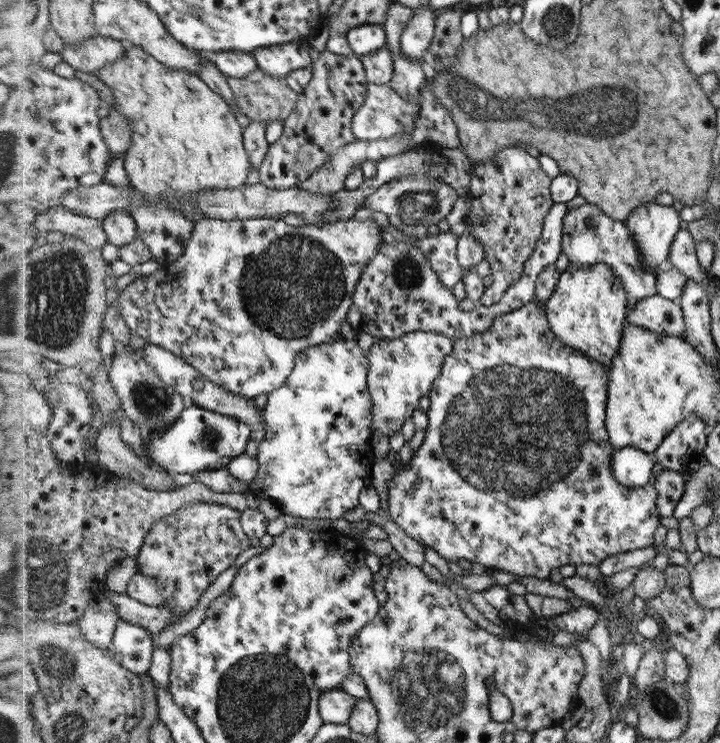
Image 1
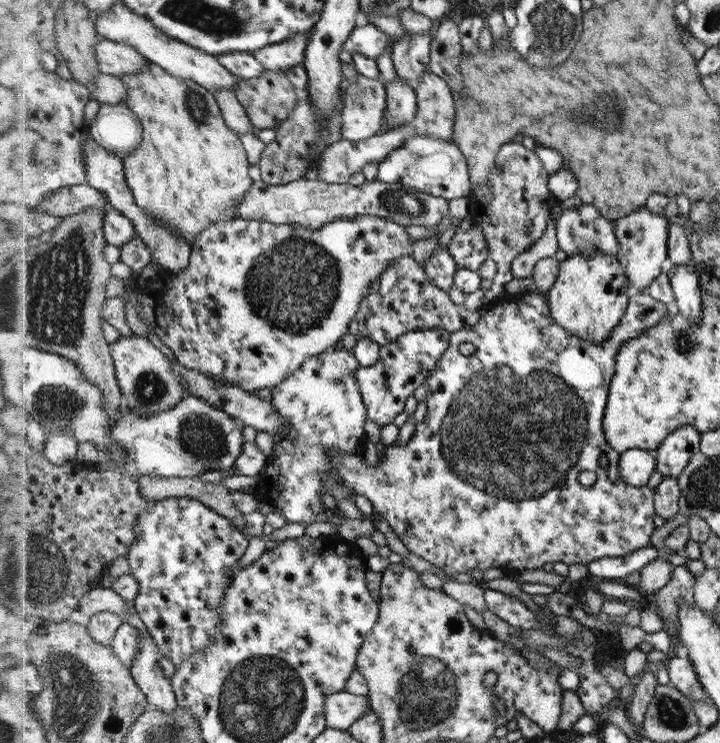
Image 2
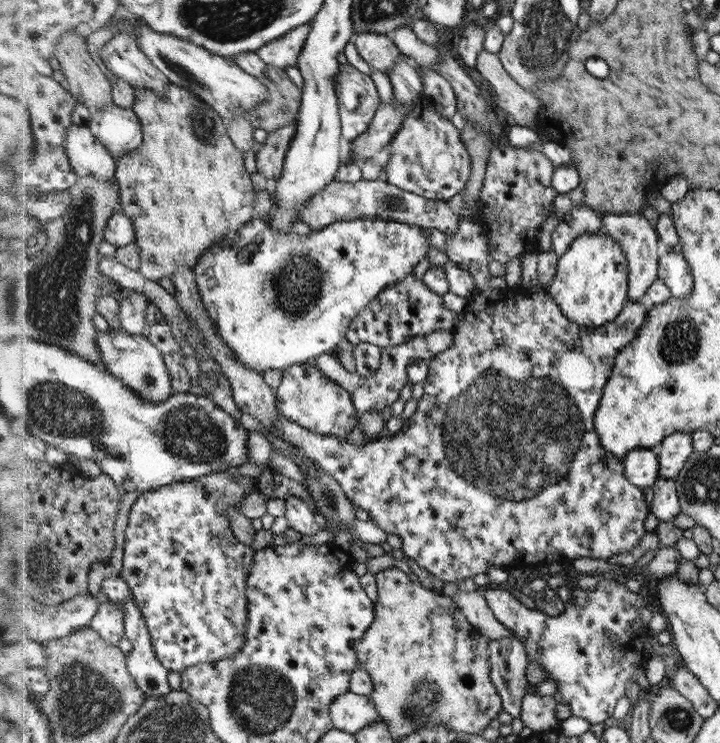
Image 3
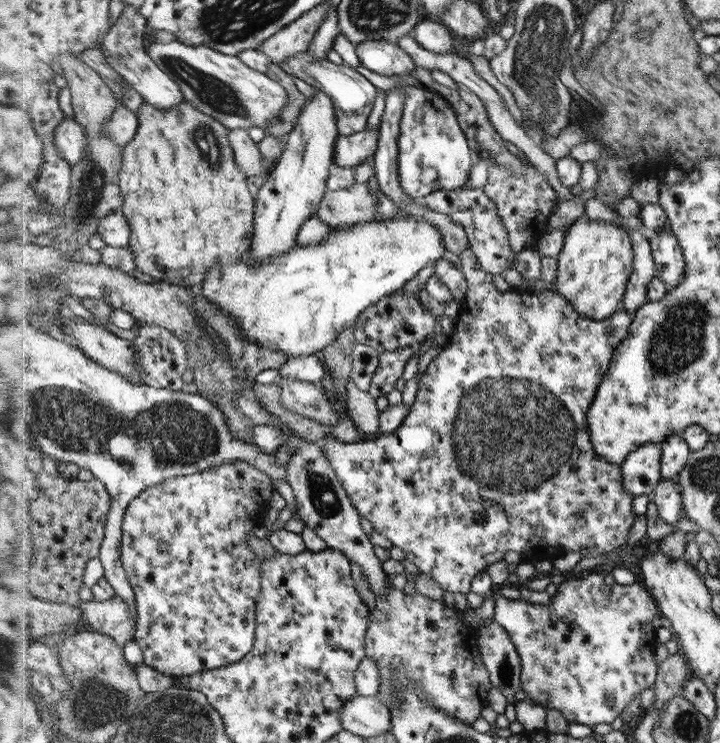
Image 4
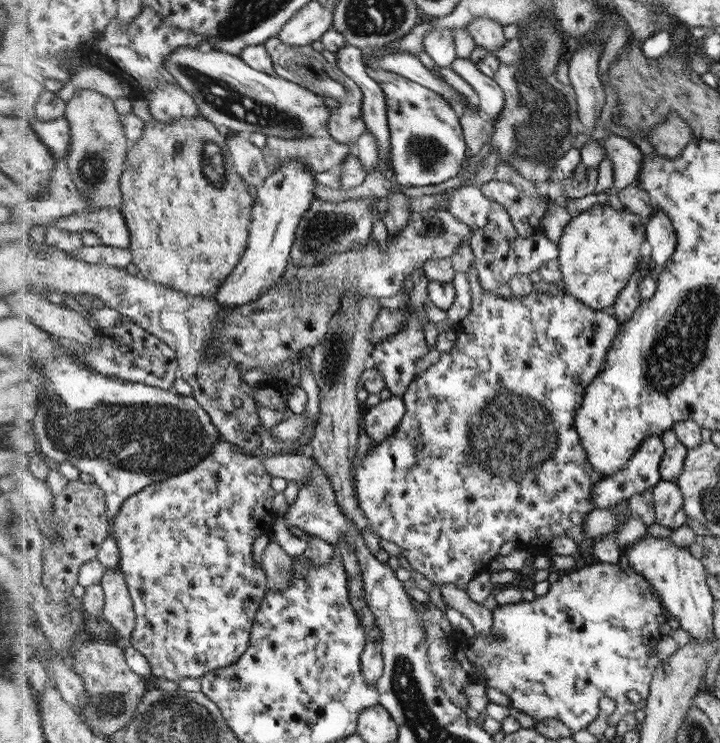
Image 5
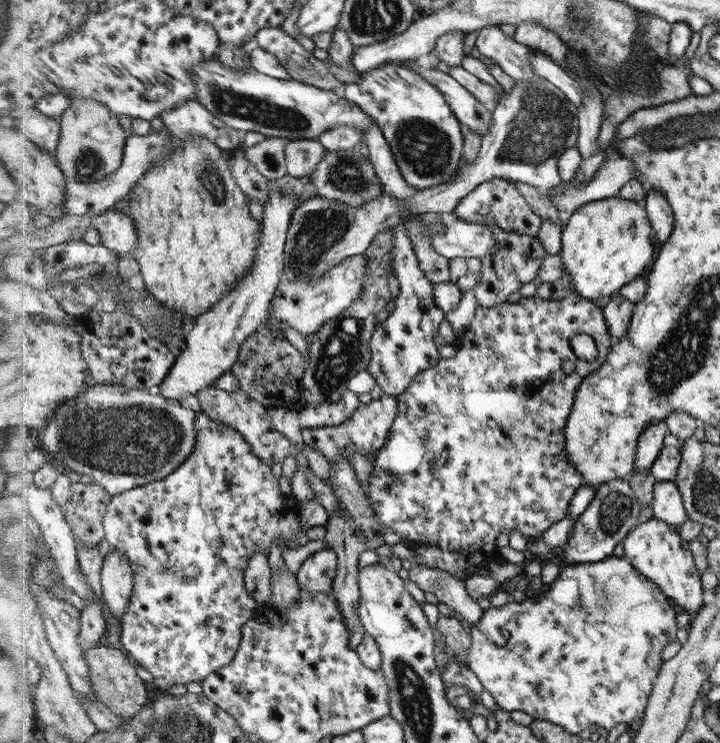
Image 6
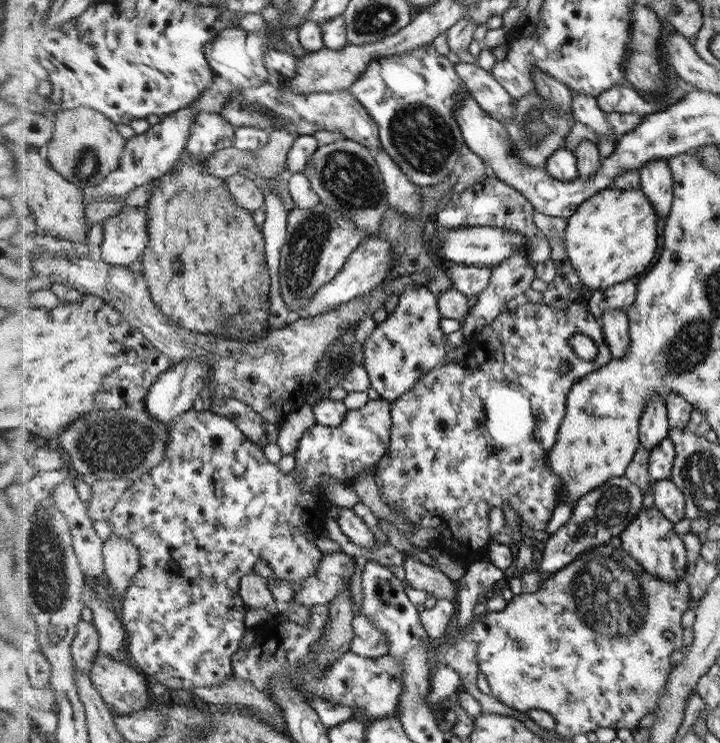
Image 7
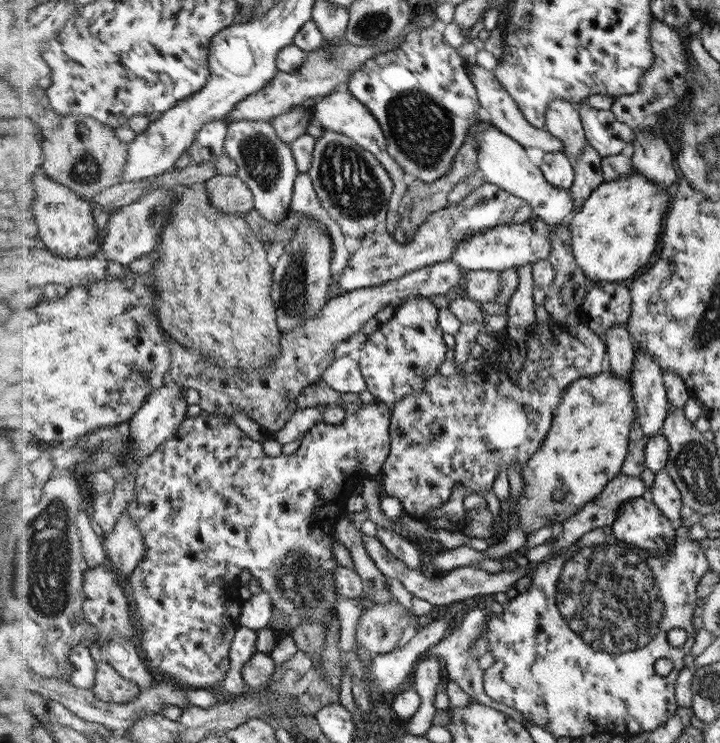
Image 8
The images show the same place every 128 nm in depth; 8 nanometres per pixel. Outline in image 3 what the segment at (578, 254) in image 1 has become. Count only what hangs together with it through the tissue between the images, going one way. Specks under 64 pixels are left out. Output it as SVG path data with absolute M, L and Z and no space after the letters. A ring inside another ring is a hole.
M585 205L572 207L571 211L559 218L558 226L552 234L552 251L560 257L570 250L575 239L604 231L600 214Z

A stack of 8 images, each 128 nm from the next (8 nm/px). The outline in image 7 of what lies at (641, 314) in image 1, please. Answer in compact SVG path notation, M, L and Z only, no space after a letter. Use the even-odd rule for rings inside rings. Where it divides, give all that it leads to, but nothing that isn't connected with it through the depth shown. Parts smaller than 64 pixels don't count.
M584 299L570 302L564 309L554 309L546 303L530 303L527 300L520 301L516 309L510 311L504 309L490 324L482 326L479 332L474 332L469 338L466 359L450 364L442 364L438 368L431 370L429 373L422 375L421 380L413 386L409 392L404 393L396 401L392 402L392 436L390 437L389 448L386 449L385 456L378 461L378 469L374 470L376 479L379 481L381 489L381 497L386 504L396 512L396 514L404 517L404 520L410 522L410 526L415 528L432 528L436 530L438 537L432 545L438 547L444 553L457 558L458 554L464 554L465 560L477 563L480 556L488 554L486 544L491 542L490 510L494 506L500 506L502 509L504 504L512 506L512 510L517 512L517 515L522 519L523 525L530 530L544 530L548 526L550 518L553 516L554 510L560 505L560 496L565 488L565 482L561 476L557 476L546 463L550 448L556 444L558 438L557 432L562 424L566 410L566 398L570 388L581 381L588 374L597 371L600 367L610 362L613 352L610 350L605 339L602 325L598 322L598 318L590 313L590 308ZM576 334L584 334L590 336L592 341L598 346L598 355L594 360L582 360L574 355L570 349L569 341ZM566 361L571 364L570 372L560 371L559 364Z

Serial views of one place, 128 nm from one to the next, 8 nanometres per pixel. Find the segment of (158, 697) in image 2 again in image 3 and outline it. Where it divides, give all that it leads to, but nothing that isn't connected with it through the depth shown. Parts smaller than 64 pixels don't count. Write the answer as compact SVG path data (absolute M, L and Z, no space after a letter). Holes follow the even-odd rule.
M136 598L126 600L123 606L127 614L127 637L135 646L128 657L130 672L148 698L168 697L173 692L170 670L160 661L144 612Z

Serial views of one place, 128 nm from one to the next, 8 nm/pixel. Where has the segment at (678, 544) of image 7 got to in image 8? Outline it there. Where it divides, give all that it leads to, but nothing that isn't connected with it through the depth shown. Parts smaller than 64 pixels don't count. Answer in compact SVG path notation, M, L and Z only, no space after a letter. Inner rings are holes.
M641 497L618 508L618 516L611 529L622 542L658 556L672 550L676 525L654 502Z

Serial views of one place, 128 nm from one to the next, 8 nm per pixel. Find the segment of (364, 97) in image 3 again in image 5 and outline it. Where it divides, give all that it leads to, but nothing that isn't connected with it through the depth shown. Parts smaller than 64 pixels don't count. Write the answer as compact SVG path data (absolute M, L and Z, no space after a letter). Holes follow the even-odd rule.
M278 36L268 38L265 45L278 77L299 83L300 86L304 86L308 90L314 91L314 94L318 94L318 96L332 102L334 107L331 110L328 124L330 135L340 143L355 144L358 137L366 131L365 117L362 114L364 93L362 93L358 83L346 76L338 65L326 61L322 53L315 51L310 45L288 46L282 40L278 40Z

